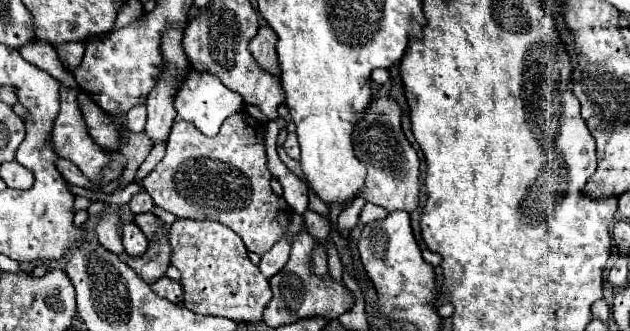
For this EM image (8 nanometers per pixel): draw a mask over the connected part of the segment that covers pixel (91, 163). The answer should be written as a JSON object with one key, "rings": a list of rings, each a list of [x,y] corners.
{"rings":[[[62,86],[60,88],[60,114],[54,122],[54,130],[52,130],[52,144],[54,144],[54,150],[60,158],[66,158],[70,162],[74,162],[82,174],[88,178],[88,180],[98,180],[102,168],[110,162],[110,154],[104,152],[88,134],[86,130],[86,124],[84,124],[84,118],[82,118],[82,112],[80,112],[80,106],[76,102],[76,96],[78,92],[72,90],[72,88],[66,88]]]}

